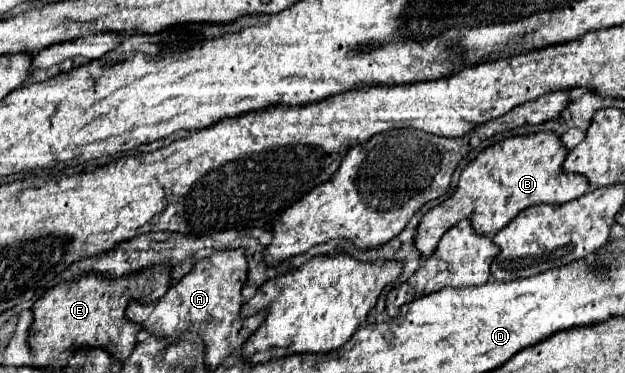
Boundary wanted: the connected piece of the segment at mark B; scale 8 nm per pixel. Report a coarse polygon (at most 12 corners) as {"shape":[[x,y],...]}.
{"shape":[[552,131],[508,137],[424,213],[422,259],[462,219],[492,237],[526,207],[588,191]]}

